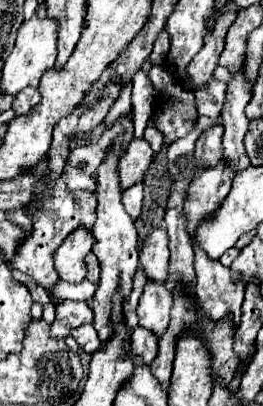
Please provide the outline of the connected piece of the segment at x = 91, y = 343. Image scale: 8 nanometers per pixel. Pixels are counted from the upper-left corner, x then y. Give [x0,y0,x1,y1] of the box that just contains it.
[72,324,102,354]

